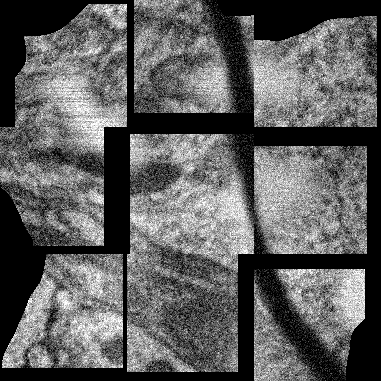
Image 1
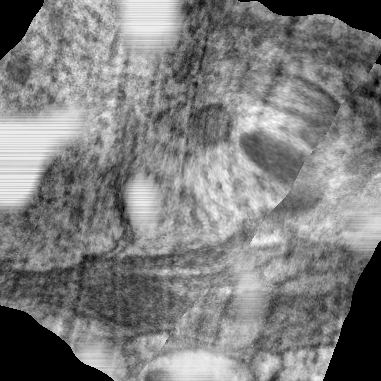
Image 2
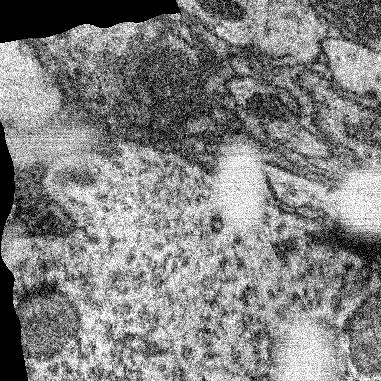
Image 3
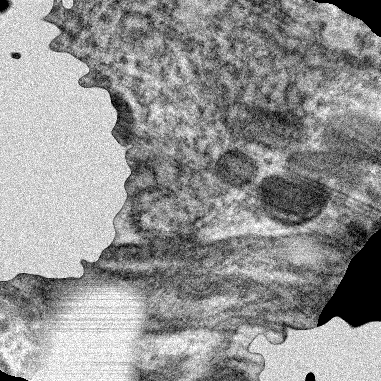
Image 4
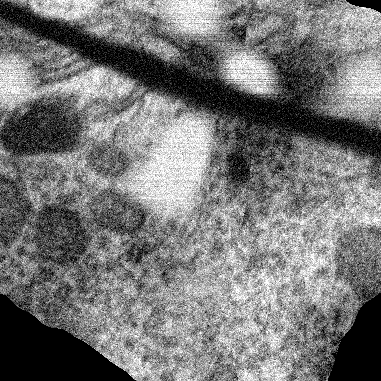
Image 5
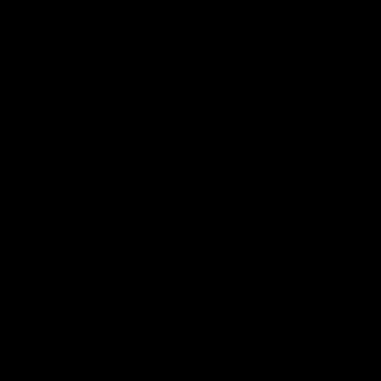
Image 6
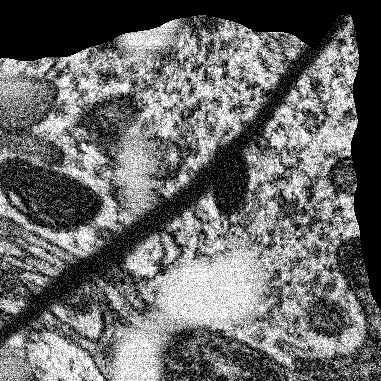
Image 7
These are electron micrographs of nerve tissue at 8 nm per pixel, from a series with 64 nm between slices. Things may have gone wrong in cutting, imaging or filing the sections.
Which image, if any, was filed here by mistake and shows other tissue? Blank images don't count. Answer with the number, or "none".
none

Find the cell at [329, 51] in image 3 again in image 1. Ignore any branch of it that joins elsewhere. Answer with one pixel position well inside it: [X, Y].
[64, 300]

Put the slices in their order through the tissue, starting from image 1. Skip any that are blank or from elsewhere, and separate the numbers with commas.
1, 2, 4, 7, 5, 3

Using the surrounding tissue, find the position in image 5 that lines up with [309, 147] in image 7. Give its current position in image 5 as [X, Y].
[303, 272]

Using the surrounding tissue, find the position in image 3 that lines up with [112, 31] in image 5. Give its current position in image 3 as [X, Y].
[314, 93]

